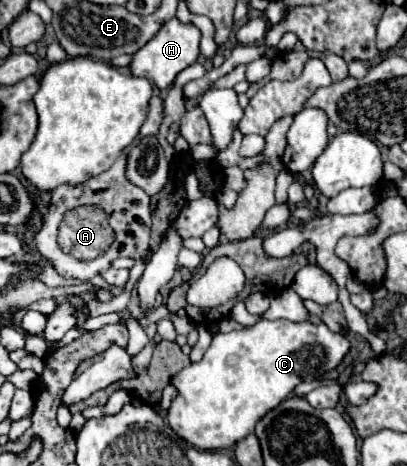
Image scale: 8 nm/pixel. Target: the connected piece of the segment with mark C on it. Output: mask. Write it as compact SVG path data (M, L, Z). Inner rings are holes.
M262 318L254 326L234 330L228 334L214 334L210 348L204 358L196 364L190 364L182 372L178 372L172 382L178 388L178 396L174 398L168 410L168 422L172 430L184 438L188 444L194 444L200 450L216 450L228 448L240 442L244 436L254 432L256 422L274 410L284 398L290 396L294 386L300 382L312 382L324 372L334 370L344 356L350 352L350 340L342 332L332 332L324 322L290 322L290 320L268 320Z

